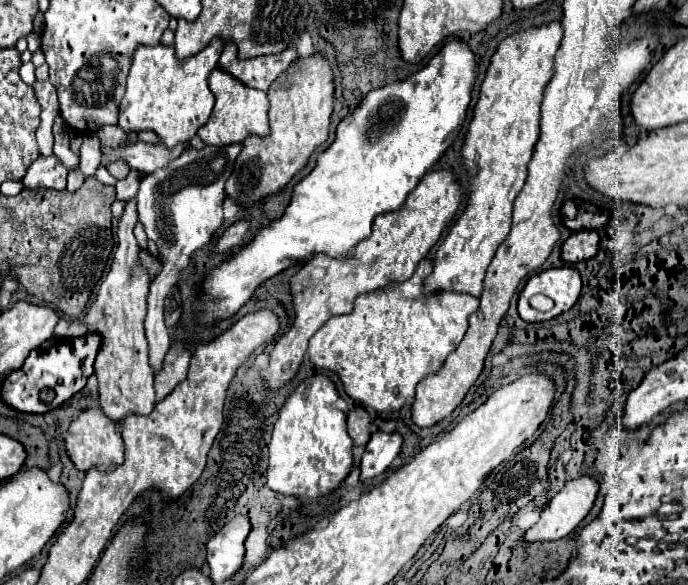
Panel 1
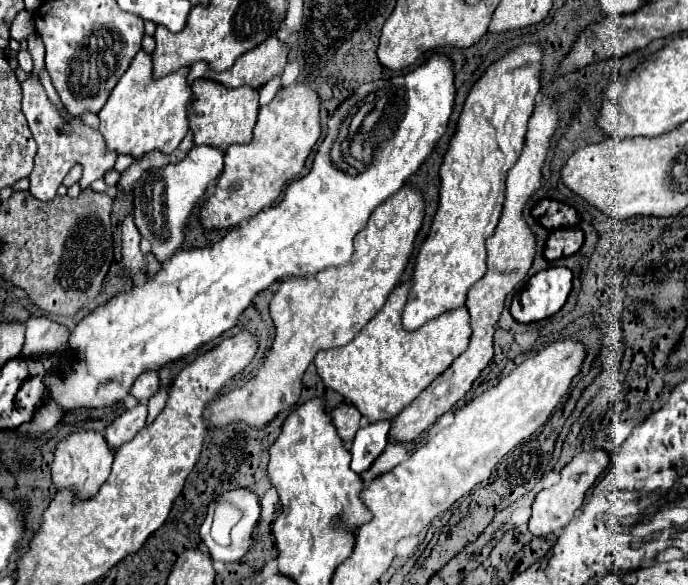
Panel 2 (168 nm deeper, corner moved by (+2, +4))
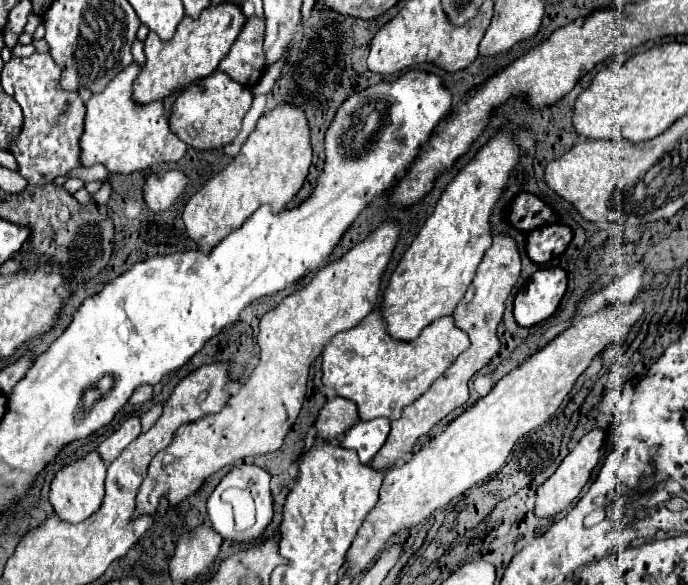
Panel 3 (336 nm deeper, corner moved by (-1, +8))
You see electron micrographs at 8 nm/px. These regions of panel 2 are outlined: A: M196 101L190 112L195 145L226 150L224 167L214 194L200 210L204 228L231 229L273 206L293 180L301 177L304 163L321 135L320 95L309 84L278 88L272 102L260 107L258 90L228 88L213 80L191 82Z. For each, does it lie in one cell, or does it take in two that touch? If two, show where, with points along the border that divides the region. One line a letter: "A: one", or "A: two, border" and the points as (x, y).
A: two, border (261, 107), (258, 110), (251, 139), (247, 143), (235, 143), (223, 149)

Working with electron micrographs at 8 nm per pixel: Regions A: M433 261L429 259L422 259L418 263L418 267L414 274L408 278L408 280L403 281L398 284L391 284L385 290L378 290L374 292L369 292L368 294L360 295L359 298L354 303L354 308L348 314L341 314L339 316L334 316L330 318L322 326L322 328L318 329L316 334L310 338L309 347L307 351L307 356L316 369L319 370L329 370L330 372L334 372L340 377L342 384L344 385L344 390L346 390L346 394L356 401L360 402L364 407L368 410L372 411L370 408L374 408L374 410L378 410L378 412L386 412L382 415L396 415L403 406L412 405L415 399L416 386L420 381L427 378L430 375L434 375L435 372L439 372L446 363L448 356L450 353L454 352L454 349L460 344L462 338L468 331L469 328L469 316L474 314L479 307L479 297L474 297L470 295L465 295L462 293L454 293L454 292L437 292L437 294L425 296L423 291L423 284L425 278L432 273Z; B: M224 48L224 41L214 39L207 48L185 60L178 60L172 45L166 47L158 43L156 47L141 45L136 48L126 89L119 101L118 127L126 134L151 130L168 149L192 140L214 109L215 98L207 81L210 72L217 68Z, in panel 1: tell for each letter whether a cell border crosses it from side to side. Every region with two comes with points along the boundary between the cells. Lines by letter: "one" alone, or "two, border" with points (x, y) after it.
A: one
B: one

